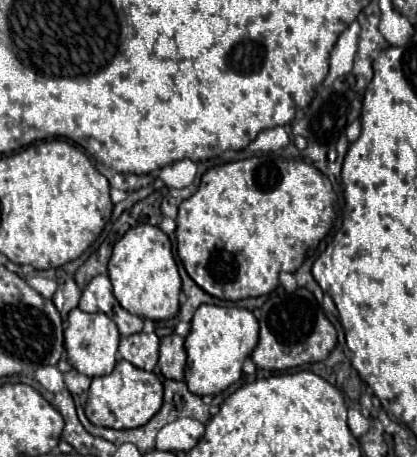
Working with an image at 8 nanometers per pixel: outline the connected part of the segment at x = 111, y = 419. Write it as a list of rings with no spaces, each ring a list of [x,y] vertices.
[[[119,360],[111,374],[93,378],[85,414],[95,426],[117,428],[117,430],[139,428],[159,412],[161,404],[163,404],[163,384],[159,382],[159,378],[153,372],[135,368],[127,360]]]

